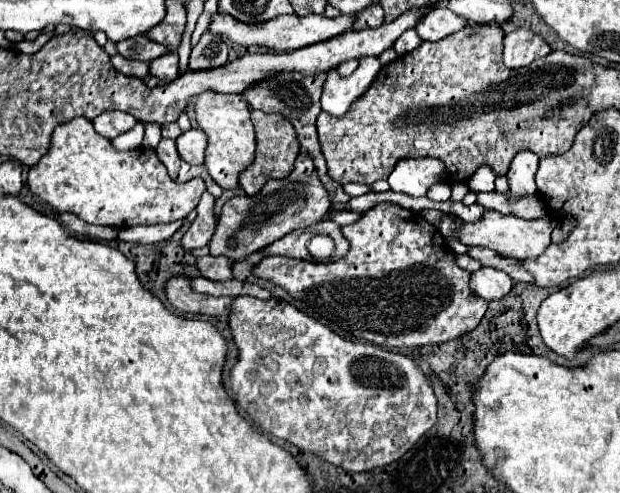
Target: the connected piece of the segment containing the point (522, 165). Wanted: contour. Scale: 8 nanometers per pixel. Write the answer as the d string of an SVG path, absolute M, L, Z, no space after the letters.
M522 151L514 157L508 171L508 187L512 197L528 197L536 195L534 175L538 171L538 155L530 151Z

